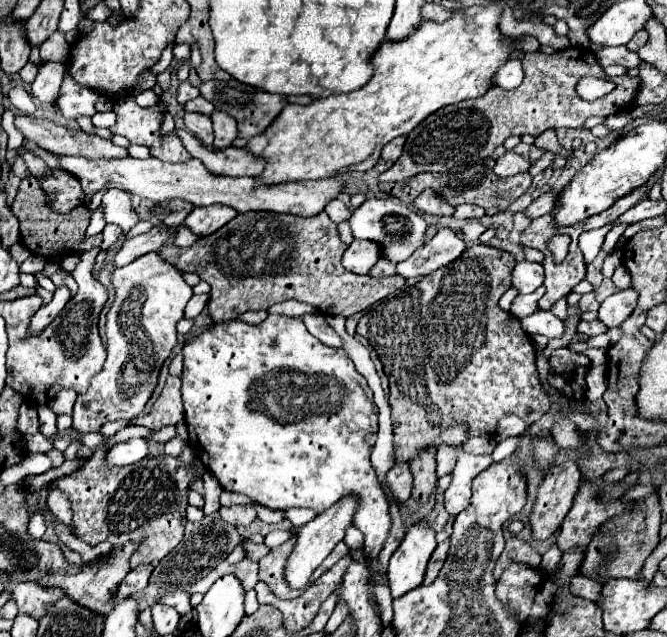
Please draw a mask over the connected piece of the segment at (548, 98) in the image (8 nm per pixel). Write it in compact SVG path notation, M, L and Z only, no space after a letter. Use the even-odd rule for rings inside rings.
M568 47L562 51L554 51L552 55L544 55L540 51L526 53L522 59L524 65L524 81L518 89L506 91L494 85L484 97L472 101L460 101L460 105L448 105L428 121L422 121L412 133L408 133L404 153L400 159L384 173L380 173L380 181L406 181L412 175L424 171L450 171L452 167L472 165L472 161L480 161L490 157L498 145L502 145L512 135L534 135L538 137L548 127L570 127L580 129L584 121L592 115L608 117L612 113L624 113L636 107L636 97L642 87L642 79L622 75L608 77L604 69L598 65L596 55L590 49ZM594 75L600 79L608 79L616 83L616 89L596 101L584 101L576 95L574 85L580 77Z

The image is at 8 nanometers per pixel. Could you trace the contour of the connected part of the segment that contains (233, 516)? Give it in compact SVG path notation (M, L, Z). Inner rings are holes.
M234 505L234 507L220 507L220 517L232 525L250 525L256 519L254 505Z

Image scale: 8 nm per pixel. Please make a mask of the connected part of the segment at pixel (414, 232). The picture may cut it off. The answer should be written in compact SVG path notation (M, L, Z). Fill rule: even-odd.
M366 199L358 209L352 211L348 221L354 237L378 241L380 245L384 245L384 257L396 263L410 257L424 243L426 221L404 203L394 203L390 199Z

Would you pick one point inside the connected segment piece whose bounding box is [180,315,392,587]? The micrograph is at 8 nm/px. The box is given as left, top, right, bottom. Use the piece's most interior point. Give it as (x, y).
(273, 413)

